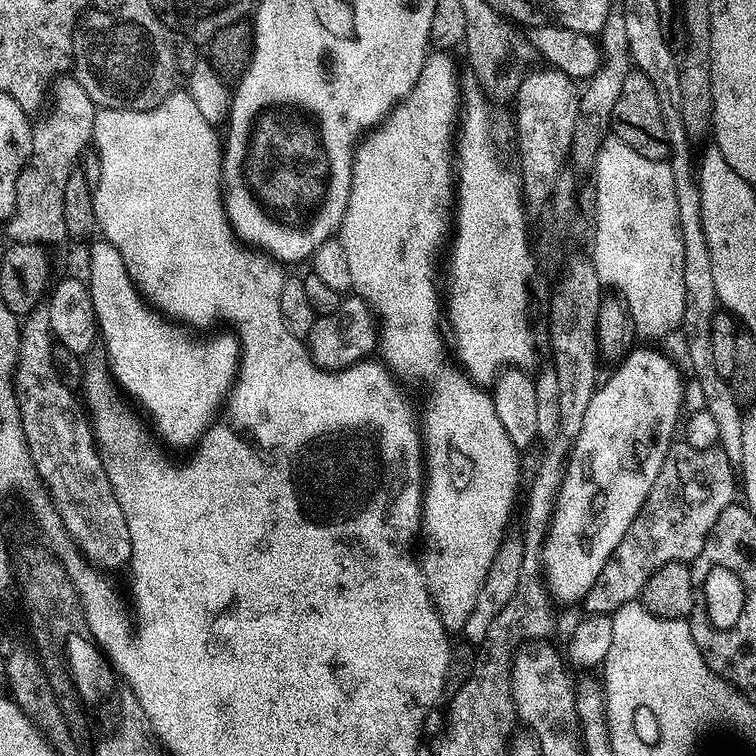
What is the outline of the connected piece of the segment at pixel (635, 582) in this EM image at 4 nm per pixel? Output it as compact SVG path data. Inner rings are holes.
M680 442L668 449L668 456L662 462L662 470L658 470L658 478L654 478L654 486L640 508L640 513L632 519L630 530L618 542L614 554L606 562L602 574L594 582L594 586L586 593L582 601L583 611L594 615L609 615L631 600L640 600L646 582L662 566L679 560L691 562L702 550L708 532L718 522L718 514L726 510L726 506L734 503L738 496L738 476L734 465L728 461L726 454L719 446L715 448L695 448Z

